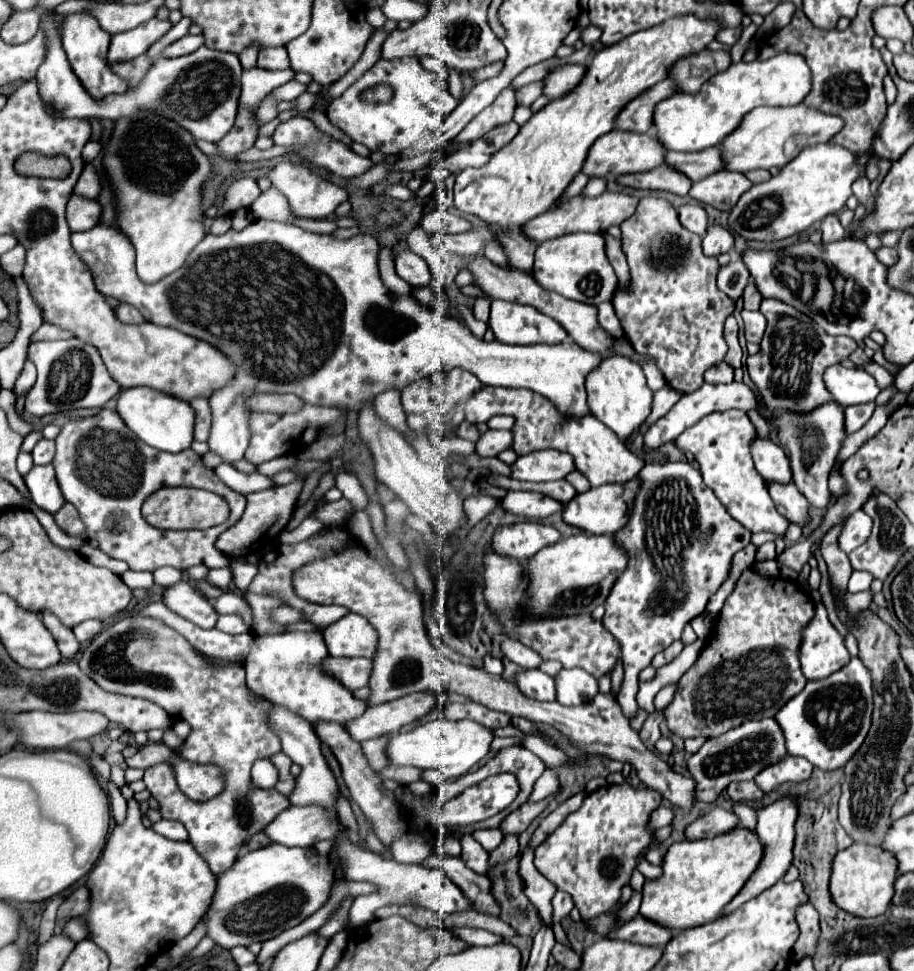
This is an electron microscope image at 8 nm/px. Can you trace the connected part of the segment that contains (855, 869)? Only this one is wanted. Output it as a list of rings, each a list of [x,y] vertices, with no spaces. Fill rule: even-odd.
[[[852,844],[850,848],[838,852],[832,864],[830,876],[830,894],[834,904],[844,912],[862,918],[874,918],[886,910],[894,894],[894,880],[896,880],[896,862],[894,856],[880,846],[870,844]]]

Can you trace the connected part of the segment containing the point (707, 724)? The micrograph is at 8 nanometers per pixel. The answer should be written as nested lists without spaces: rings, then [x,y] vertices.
[[[746,568],[738,578],[732,594],[724,602],[722,614],[714,622],[714,630],[708,634],[696,662],[678,682],[674,700],[664,708],[664,718],[672,734],[680,738],[692,736],[720,736],[730,728],[740,726],[744,720],[760,720],[774,716],[790,698],[794,698],[806,686],[806,678],[800,670],[800,640],[802,628],[814,618],[814,604],[810,596],[800,588],[796,580],[782,576],[762,576],[754,568]]]

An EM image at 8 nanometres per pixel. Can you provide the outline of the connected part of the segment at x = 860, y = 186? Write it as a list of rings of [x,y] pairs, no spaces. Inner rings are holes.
[[[858,176],[858,180],[854,182],[854,196],[866,204],[866,208],[870,210],[874,204],[874,198],[870,196],[870,180],[866,176]]]

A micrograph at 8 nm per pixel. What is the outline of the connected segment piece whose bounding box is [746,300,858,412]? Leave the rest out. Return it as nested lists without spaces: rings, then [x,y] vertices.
[[[764,300],[760,312],[768,320],[766,334],[760,342],[760,352],[748,356],[748,374],[756,384],[768,408],[788,408],[794,412],[808,412],[826,400],[832,400],[824,388],[824,368],[850,358],[858,344],[848,336],[828,336],[808,314],[780,300]]]

